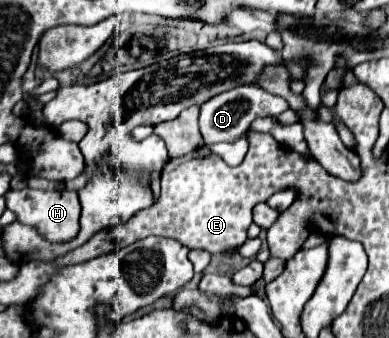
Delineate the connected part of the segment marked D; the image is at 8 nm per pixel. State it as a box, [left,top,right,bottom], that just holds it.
[200,85,286,143]

